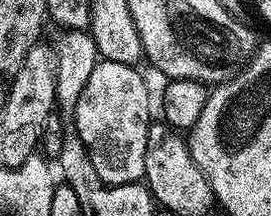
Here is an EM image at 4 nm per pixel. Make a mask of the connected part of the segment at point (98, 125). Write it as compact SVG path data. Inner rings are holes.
M102 59L93 68L73 113L74 131L86 146L90 164L103 184L134 184L144 174L151 100L149 88L137 71L134 65Z

